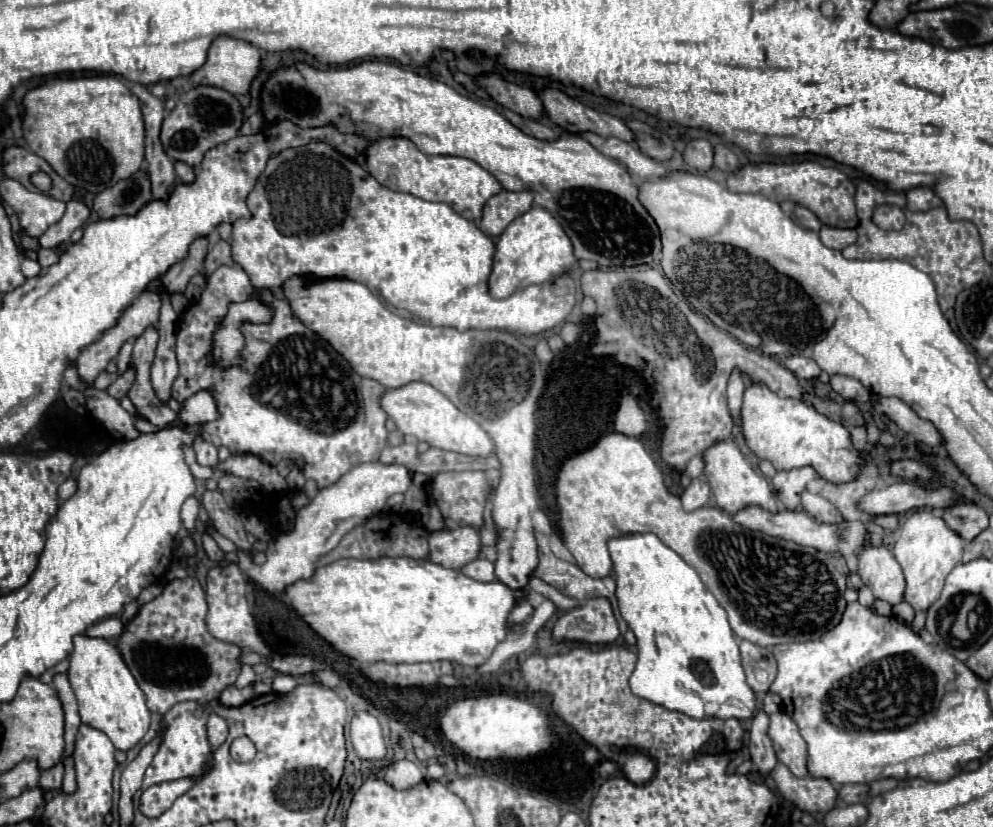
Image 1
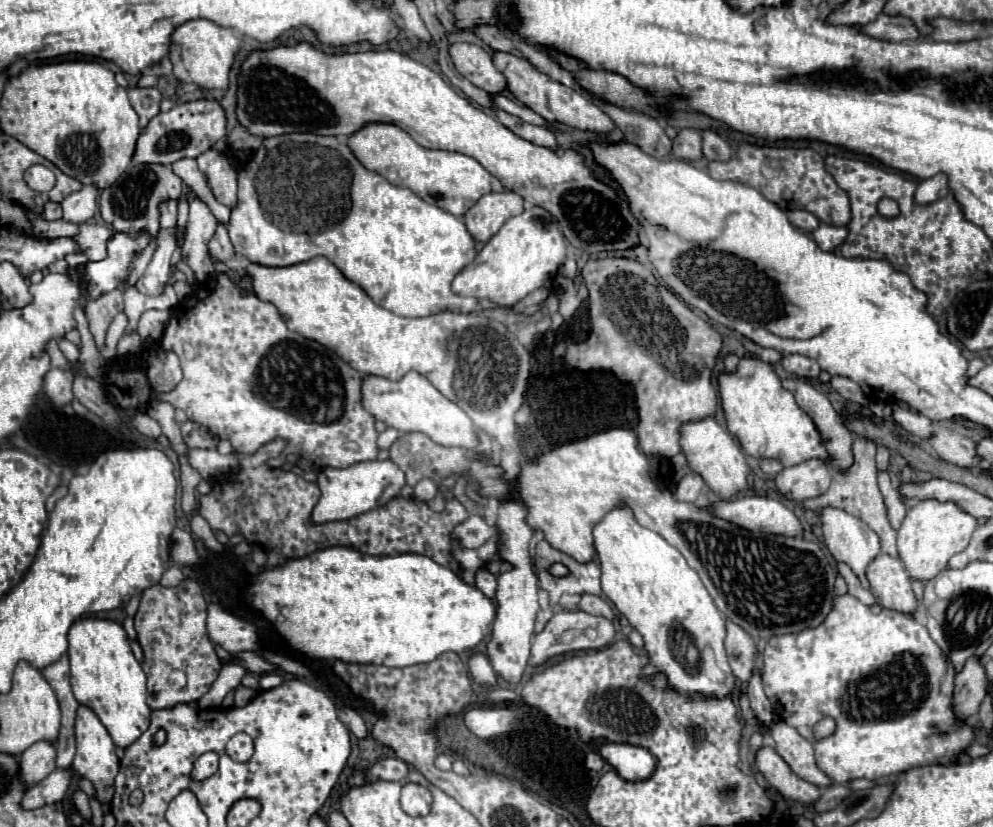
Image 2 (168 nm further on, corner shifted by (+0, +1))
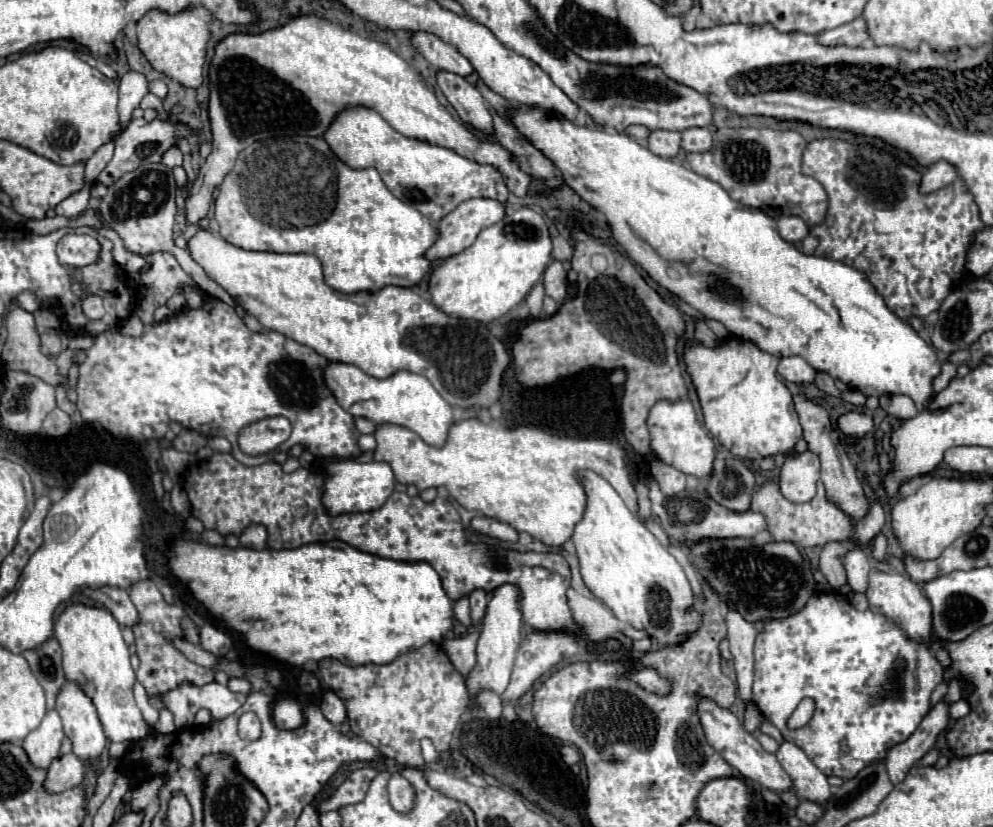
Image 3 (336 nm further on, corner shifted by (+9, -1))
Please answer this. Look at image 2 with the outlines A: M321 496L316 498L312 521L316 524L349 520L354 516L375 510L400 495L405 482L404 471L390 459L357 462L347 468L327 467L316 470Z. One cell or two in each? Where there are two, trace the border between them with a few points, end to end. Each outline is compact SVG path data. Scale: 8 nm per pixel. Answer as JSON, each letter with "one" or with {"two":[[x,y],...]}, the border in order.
{"A":"one"}

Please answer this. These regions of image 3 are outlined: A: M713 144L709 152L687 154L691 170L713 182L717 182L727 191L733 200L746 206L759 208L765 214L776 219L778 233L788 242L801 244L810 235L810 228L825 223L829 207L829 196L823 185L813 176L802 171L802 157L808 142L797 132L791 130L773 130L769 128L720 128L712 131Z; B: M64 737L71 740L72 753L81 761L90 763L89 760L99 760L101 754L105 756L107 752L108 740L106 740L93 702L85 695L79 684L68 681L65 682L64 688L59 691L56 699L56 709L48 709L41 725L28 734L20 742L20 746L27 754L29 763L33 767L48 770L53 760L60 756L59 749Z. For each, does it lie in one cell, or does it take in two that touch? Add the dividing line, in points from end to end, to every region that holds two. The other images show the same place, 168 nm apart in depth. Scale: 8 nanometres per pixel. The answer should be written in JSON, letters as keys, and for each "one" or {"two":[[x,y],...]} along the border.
{"A":{"two":[[775,218],[783,214],[798,215],[810,227]]},"B":{"two":[[56,709],[55,711],[61,720],[64,736]]}}

